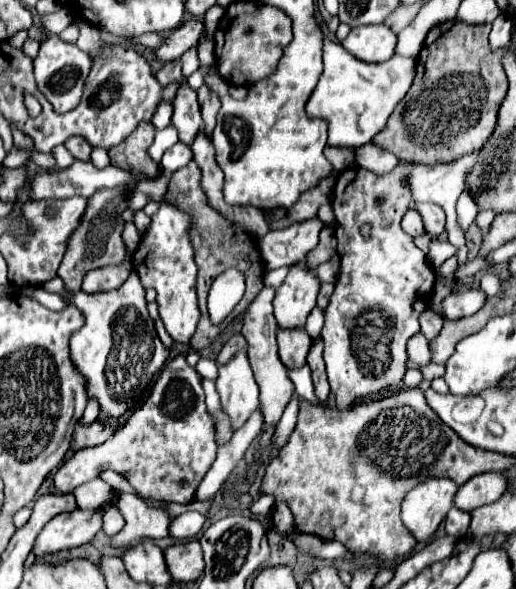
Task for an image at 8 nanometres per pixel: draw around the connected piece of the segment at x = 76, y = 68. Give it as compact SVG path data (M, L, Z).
M48 36L40 44L40 54L34 58L34 76L38 82L38 90L52 102L56 112L68 112L78 106L84 80L92 68L92 60L86 52L82 52L76 44L68 44L60 40L60 36Z

